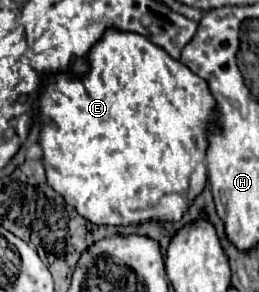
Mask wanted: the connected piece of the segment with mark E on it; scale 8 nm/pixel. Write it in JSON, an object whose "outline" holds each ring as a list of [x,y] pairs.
{"outline":[[[107,28],[103,38],[93,44],[93,48],[87,54],[89,72],[81,78],[73,78],[71,74],[49,74],[45,80],[43,90],[39,92],[39,120],[41,120],[41,132],[39,132],[39,146],[43,150],[43,166],[47,174],[49,186],[59,192],[67,204],[75,206],[75,210],[81,216],[87,216],[93,224],[137,224],[145,220],[169,220],[177,222],[181,220],[183,212],[189,206],[189,200],[193,200],[207,182],[207,164],[205,164],[205,152],[207,152],[207,136],[203,136],[203,124],[211,120],[211,94],[207,92],[207,82],[193,74],[181,60],[171,58],[161,46],[155,46],[149,42],[143,34],[135,32],[123,32],[117,28]]]}

